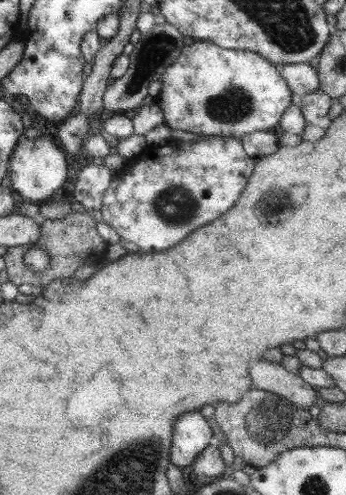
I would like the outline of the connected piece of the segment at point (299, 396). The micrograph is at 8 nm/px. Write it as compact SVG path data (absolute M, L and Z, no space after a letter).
M256 360L249 364L249 368L254 389L276 393L306 411L312 404L319 403L316 389L298 374L288 372L280 363Z

